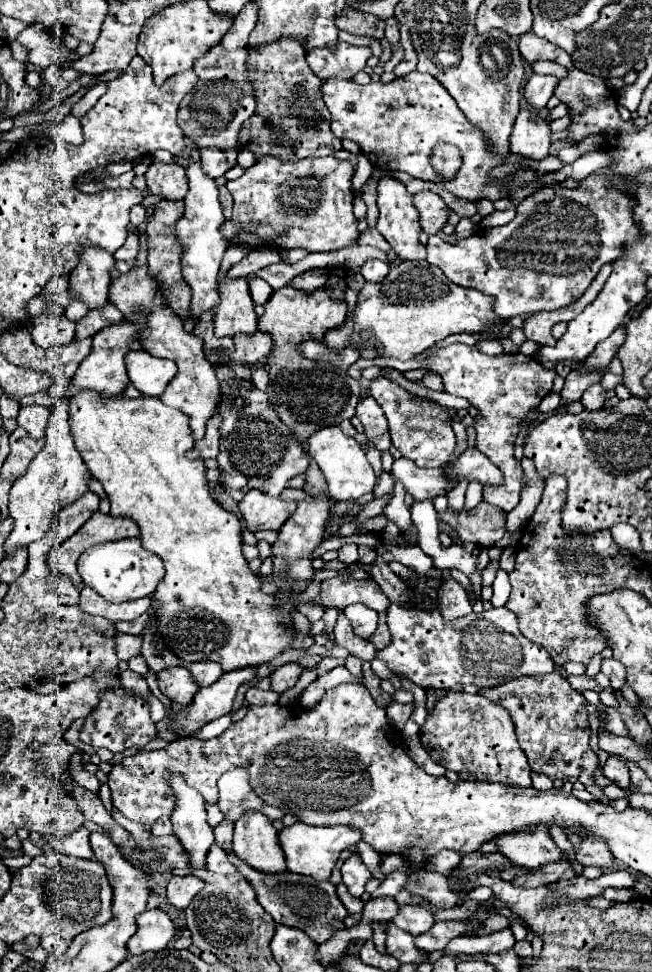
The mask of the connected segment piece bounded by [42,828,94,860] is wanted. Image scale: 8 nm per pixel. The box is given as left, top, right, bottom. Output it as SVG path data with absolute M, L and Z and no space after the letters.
M78 828L74 830L72 834L68 836L42 836L52 848L56 848L58 852L66 854L66 856L72 856L72 858L86 858L86 860L94 860L94 854L92 854L92 848L90 848L90 842L88 842L88 836L90 832L86 828Z

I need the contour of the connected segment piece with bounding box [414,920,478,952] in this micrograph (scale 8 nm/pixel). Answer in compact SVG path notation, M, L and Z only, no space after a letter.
M468 920L466 922L436 922L428 932L416 936L414 944L420 950L436 952L436 950L444 950L452 938L474 934L476 930L478 930L478 924Z

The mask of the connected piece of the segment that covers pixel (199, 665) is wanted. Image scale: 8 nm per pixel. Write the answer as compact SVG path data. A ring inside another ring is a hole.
M194 662L188 666L188 670L198 686L210 686L222 676L222 668L216 662Z

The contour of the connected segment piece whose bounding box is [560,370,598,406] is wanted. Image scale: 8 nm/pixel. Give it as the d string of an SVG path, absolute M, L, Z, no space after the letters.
M572 370L572 372L570 372L570 376L568 376L568 378L566 378L566 382L564 382L562 392L560 392L560 398L562 398L560 406L568 406L570 402L580 400L582 392L584 392L592 382L598 382L598 374L582 376L582 374L578 374L576 370Z

